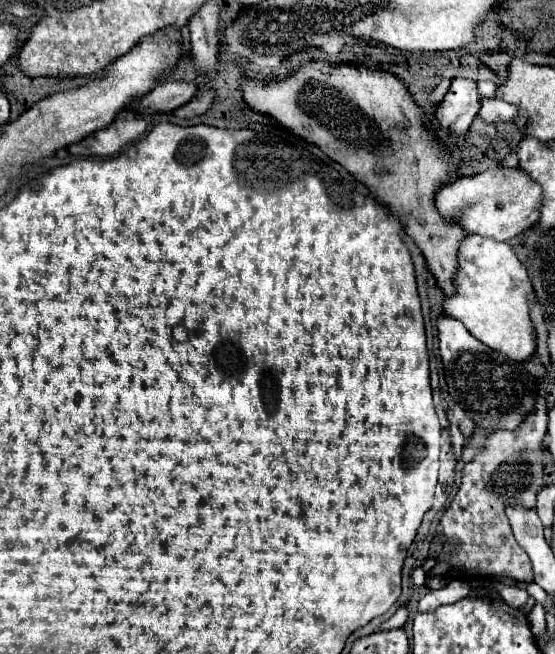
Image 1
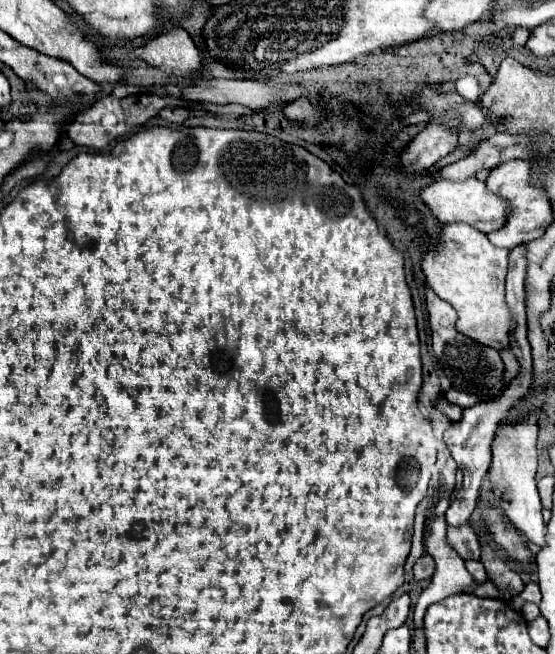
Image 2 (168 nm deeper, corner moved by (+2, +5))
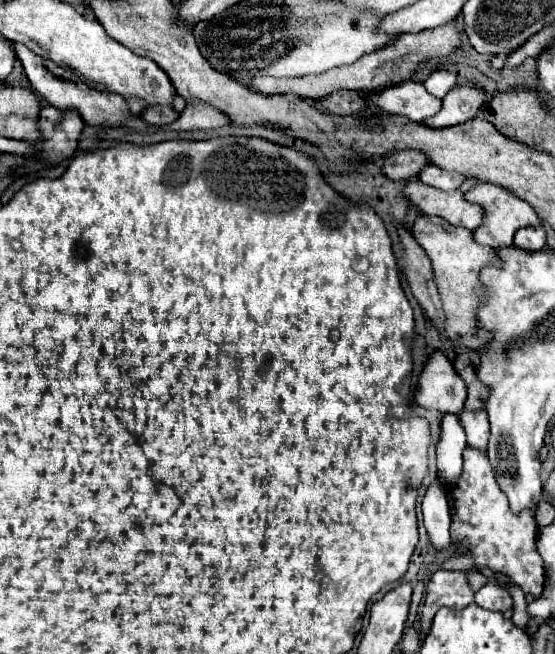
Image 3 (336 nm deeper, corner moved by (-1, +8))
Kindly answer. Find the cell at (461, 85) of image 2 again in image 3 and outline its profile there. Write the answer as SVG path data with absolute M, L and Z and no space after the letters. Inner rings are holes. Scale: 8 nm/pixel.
M434 71L434 73L430 73L430 77L424 81L424 87L428 87L428 91L432 93L432 95L436 95L436 97L444 97L448 91L450 91L450 87L454 87L454 85L458 85L458 77L454 75L454 73L450 73L450 71Z

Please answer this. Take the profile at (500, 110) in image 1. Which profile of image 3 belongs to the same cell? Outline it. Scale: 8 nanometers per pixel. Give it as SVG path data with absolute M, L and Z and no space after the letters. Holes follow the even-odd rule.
M404 81L380 93L366 97L368 105L376 105L390 115L404 115L410 121L424 121L440 111L442 99L430 95L418 81Z

